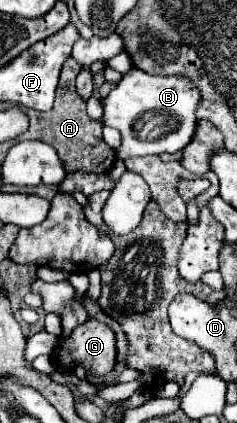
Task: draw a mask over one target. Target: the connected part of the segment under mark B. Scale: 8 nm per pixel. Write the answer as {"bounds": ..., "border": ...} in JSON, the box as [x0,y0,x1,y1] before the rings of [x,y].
{"bounds":[103,69,199,159],"border":[[[131,69],[103,99],[103,125],[121,133],[119,159],[135,155],[159,155],[181,151],[195,133],[195,107],[199,91],[185,77],[153,77],[141,69]]]}

